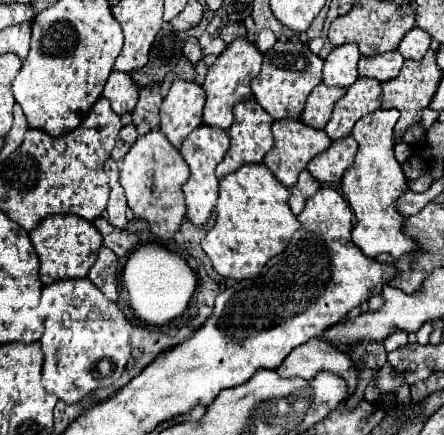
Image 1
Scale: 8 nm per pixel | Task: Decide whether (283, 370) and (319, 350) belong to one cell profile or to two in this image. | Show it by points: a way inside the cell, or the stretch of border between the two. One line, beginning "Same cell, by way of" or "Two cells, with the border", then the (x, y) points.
Same cell, by way of (306, 366)

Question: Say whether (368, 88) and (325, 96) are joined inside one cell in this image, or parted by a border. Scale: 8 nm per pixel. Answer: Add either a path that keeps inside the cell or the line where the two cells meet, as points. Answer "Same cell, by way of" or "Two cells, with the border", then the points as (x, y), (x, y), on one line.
Two cells, with the border (324, 130), (326, 128), (326, 125), (330, 122), (330, 119), (332, 118), (332, 113), (335, 104), (346, 94), (347, 88)

